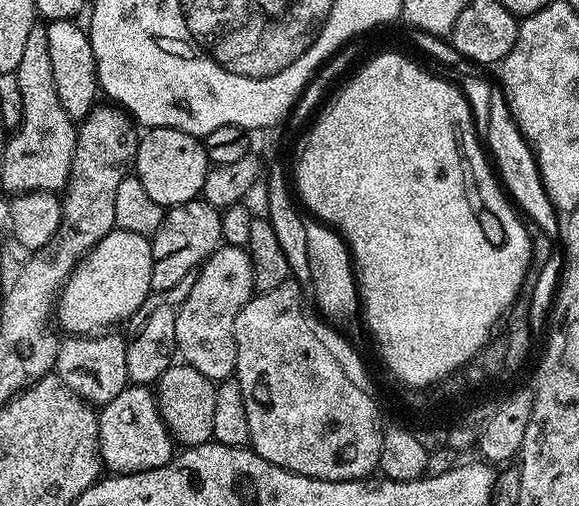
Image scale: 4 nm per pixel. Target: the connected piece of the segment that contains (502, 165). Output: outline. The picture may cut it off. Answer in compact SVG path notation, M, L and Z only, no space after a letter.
M493 89L490 119L484 133L484 142L492 159L497 177L517 206L517 209L533 224L536 224L548 237L557 239L562 230L559 213L549 200L549 196L542 186L541 174L537 168L536 156L521 133L512 116L511 105L507 103L503 89Z

